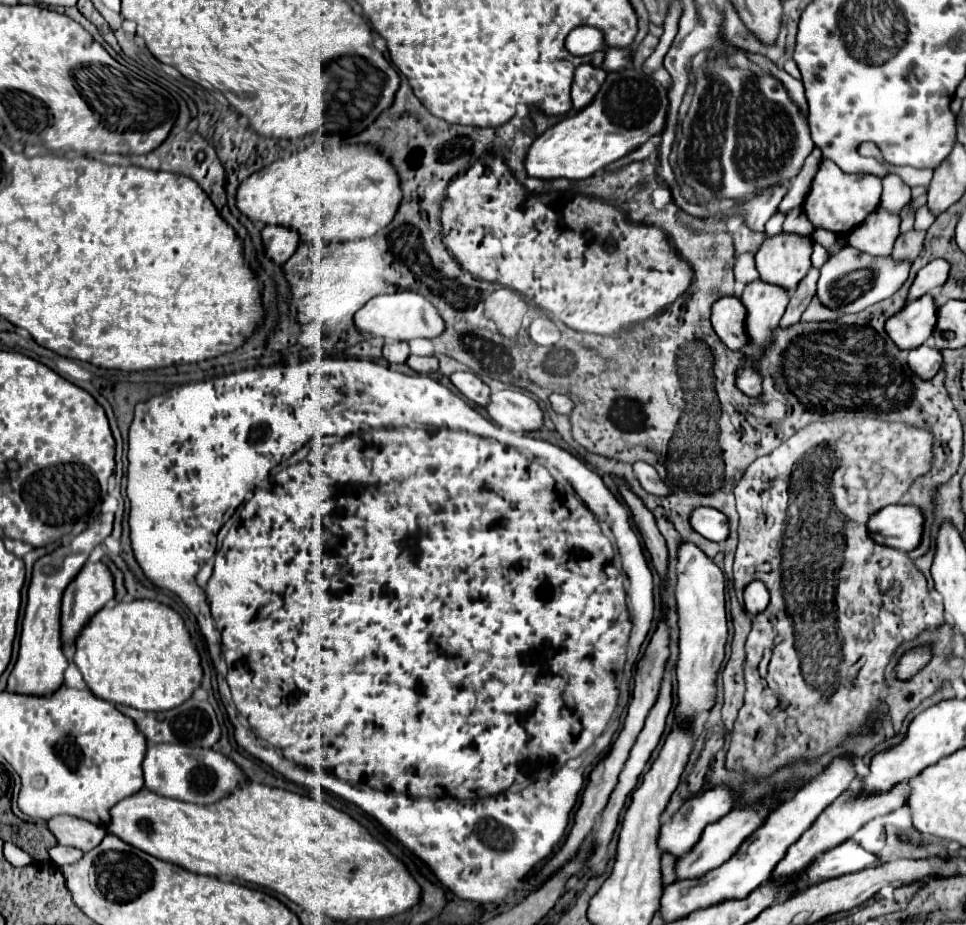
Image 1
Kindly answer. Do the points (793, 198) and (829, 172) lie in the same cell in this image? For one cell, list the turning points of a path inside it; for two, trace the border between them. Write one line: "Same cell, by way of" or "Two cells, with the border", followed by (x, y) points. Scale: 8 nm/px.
Two cells, with the border (803, 206), (806, 195), (808, 195), (809, 193), (809, 188), (812, 184), (813, 178), (816, 176), (820, 163), (823, 160)

